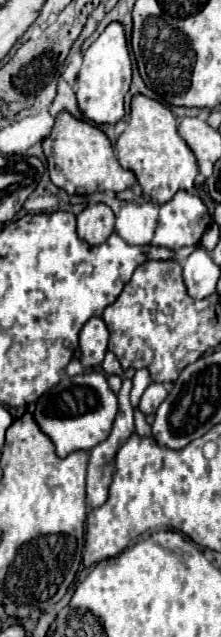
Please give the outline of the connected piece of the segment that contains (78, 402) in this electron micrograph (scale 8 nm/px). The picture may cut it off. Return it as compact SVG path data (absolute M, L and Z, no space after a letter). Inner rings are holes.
M86 371L74 377L64 377L56 387L46 391L32 409L32 417L40 431L50 437L56 447L56 455L64 459L74 451L90 451L108 437L118 411L118 401L108 381L98 371Z

